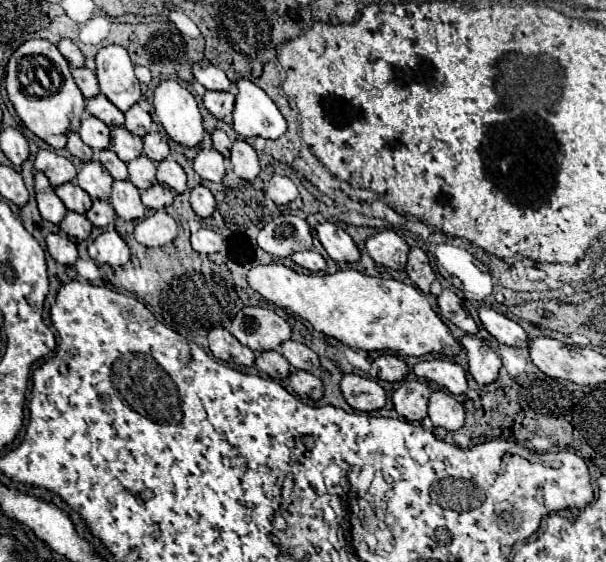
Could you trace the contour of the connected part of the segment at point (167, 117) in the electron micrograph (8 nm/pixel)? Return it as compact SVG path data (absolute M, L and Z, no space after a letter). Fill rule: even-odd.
M162 81L154 91L154 111L172 141L184 147L198 147L204 137L202 115L192 93L178 81Z

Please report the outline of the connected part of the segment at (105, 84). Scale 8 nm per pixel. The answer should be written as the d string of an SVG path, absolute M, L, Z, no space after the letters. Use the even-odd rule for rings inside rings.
M108 45L100 49L96 65L100 93L106 95L122 113L140 101L140 83L134 77L134 65L124 47Z

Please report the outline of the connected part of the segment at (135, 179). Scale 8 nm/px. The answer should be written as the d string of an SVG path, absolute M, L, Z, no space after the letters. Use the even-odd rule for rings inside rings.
M140 155L140 159L134 159L128 163L130 181L138 189L148 189L156 185L156 163L152 163L146 155Z

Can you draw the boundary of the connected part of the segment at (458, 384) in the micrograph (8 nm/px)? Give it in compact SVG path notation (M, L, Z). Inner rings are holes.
M448 359L420 361L414 367L414 373L416 373L416 377L422 377L426 381L432 381L432 383L448 389L452 395L462 395L468 389L466 371Z

